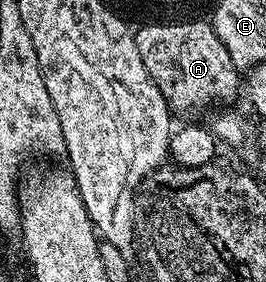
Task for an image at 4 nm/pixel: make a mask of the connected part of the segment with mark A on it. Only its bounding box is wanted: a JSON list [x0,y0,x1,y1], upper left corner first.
[133,20,240,114]

